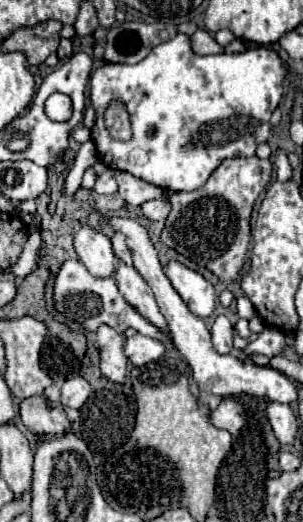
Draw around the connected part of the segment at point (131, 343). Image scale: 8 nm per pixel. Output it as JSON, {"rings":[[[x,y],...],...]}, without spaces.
{"rings":[[[135,334],[133,338],[127,338],[125,342],[125,356],[135,366],[143,366],[153,360],[159,360],[163,354],[165,354],[165,346],[161,342],[141,334]]]}

